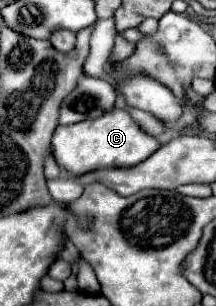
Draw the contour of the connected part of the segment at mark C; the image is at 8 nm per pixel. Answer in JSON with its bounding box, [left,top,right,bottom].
[52,109,158,177]

